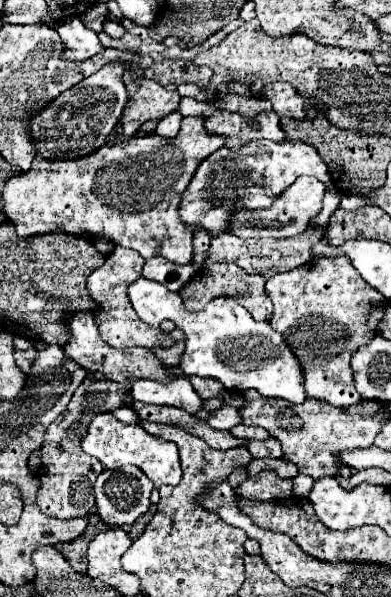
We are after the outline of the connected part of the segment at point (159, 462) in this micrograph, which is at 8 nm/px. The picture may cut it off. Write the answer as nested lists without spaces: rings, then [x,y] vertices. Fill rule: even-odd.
[[[101,413],[89,423],[87,433],[81,437],[81,447],[85,453],[97,457],[105,465],[105,469],[119,469],[121,463],[139,467],[153,481],[155,489],[159,489],[161,485],[177,485],[181,481],[181,465],[175,443],[149,435],[141,427],[121,423],[109,413]]]

